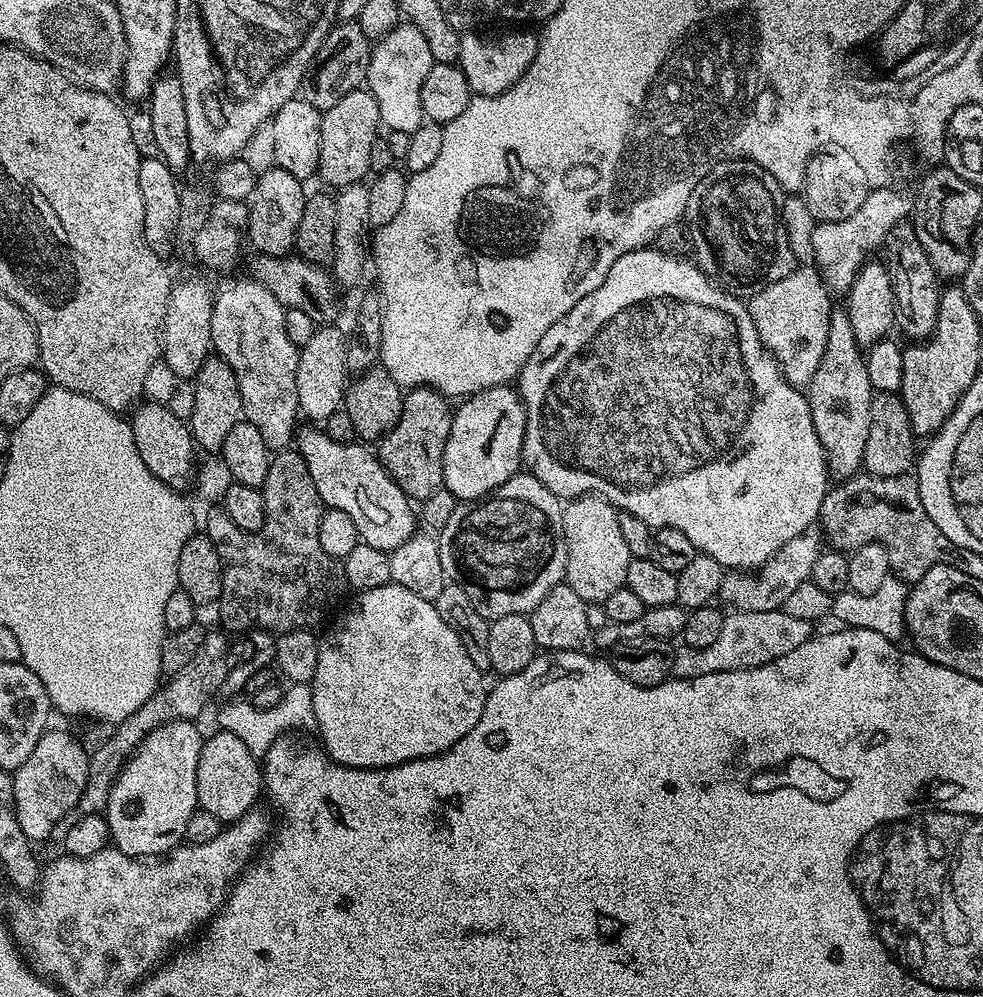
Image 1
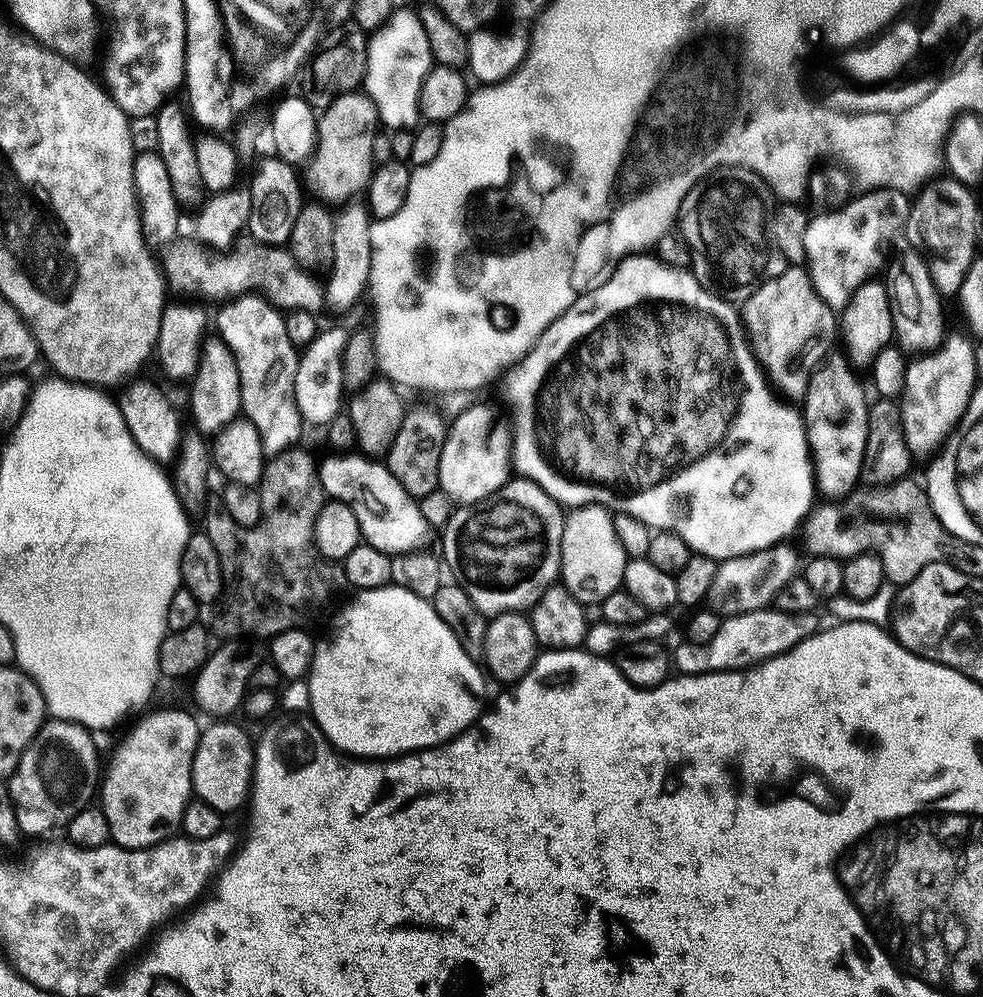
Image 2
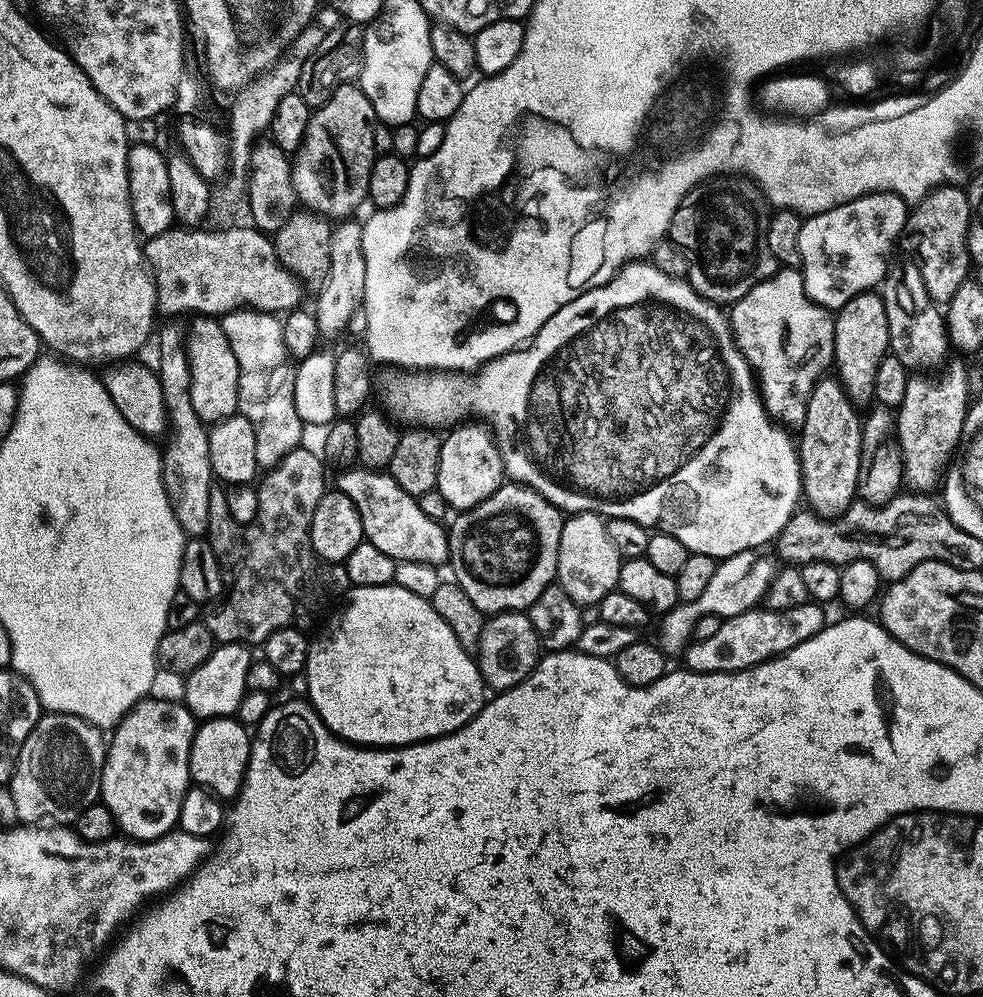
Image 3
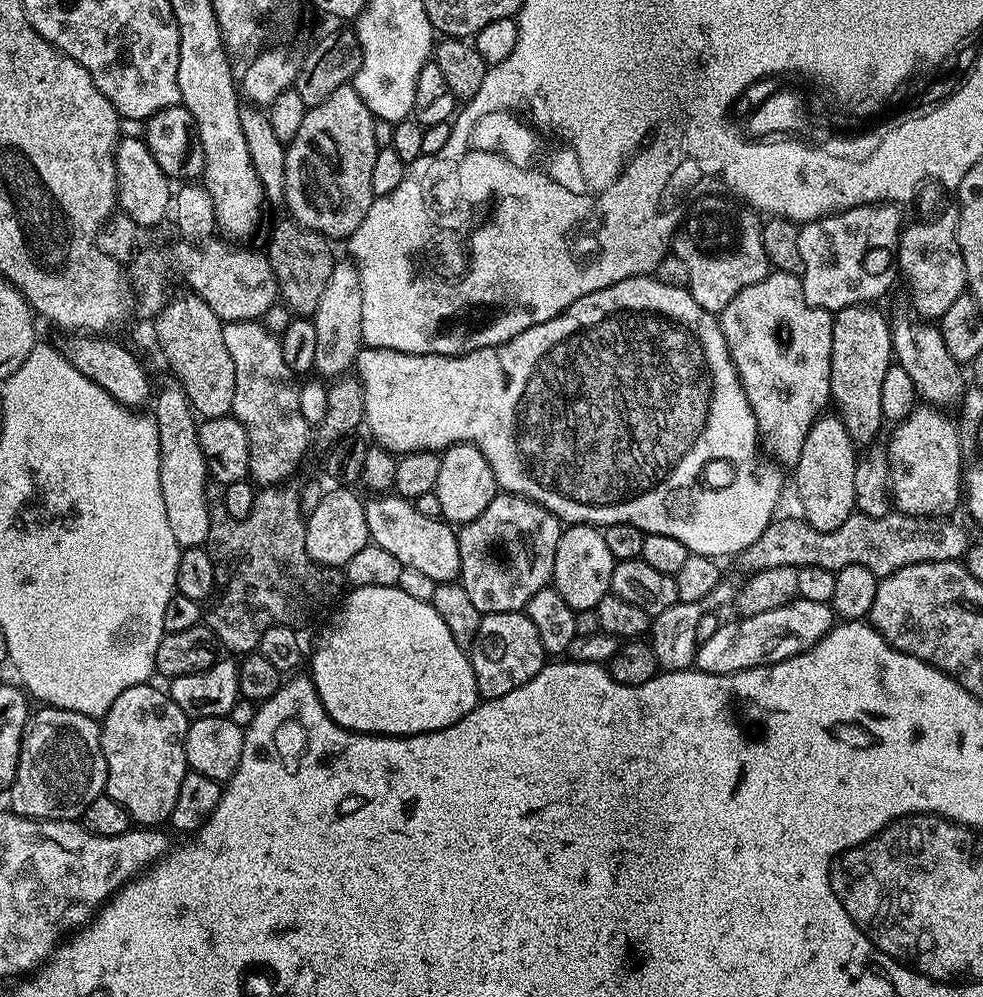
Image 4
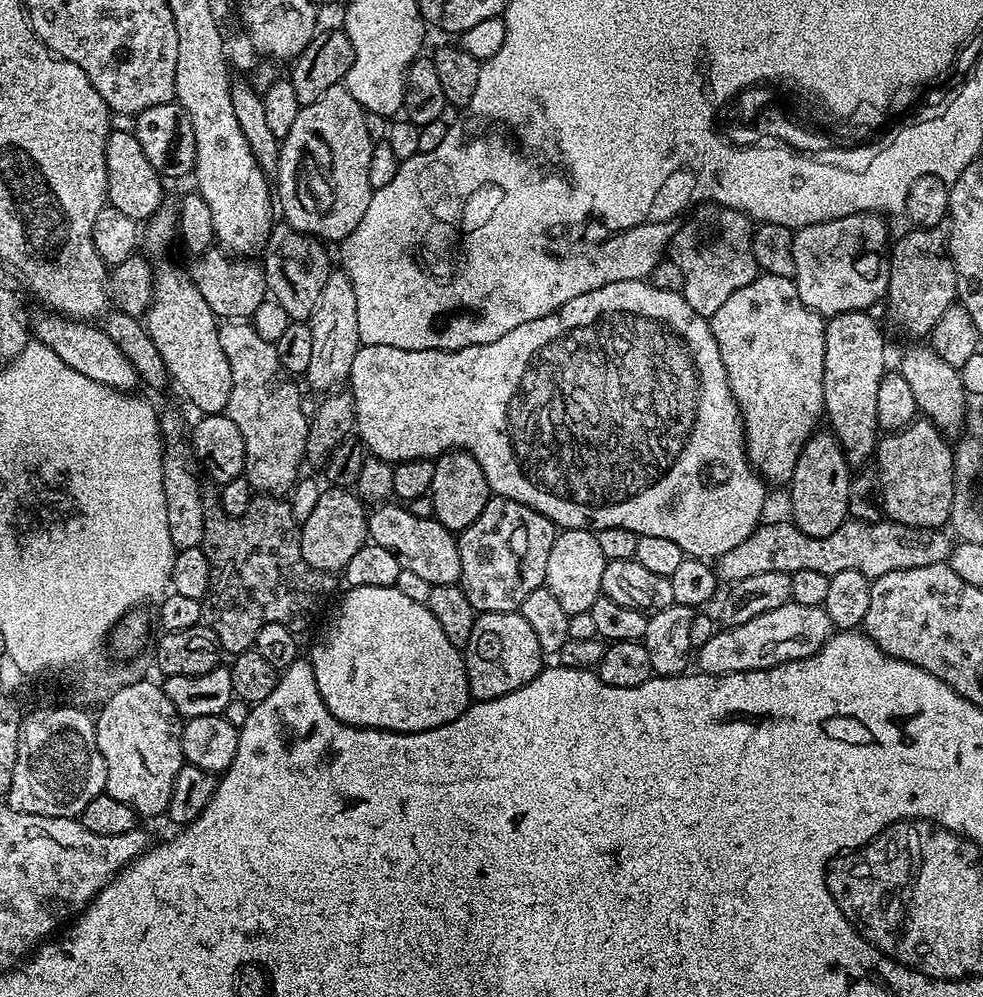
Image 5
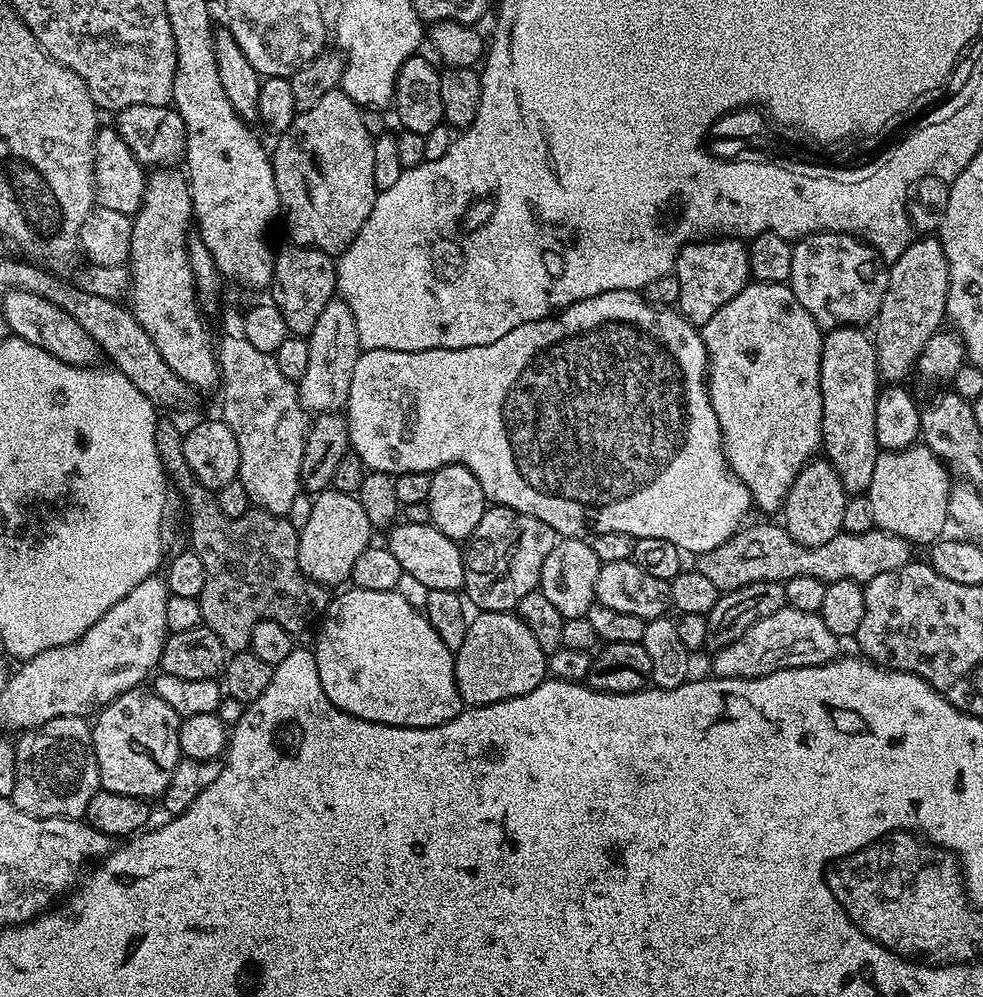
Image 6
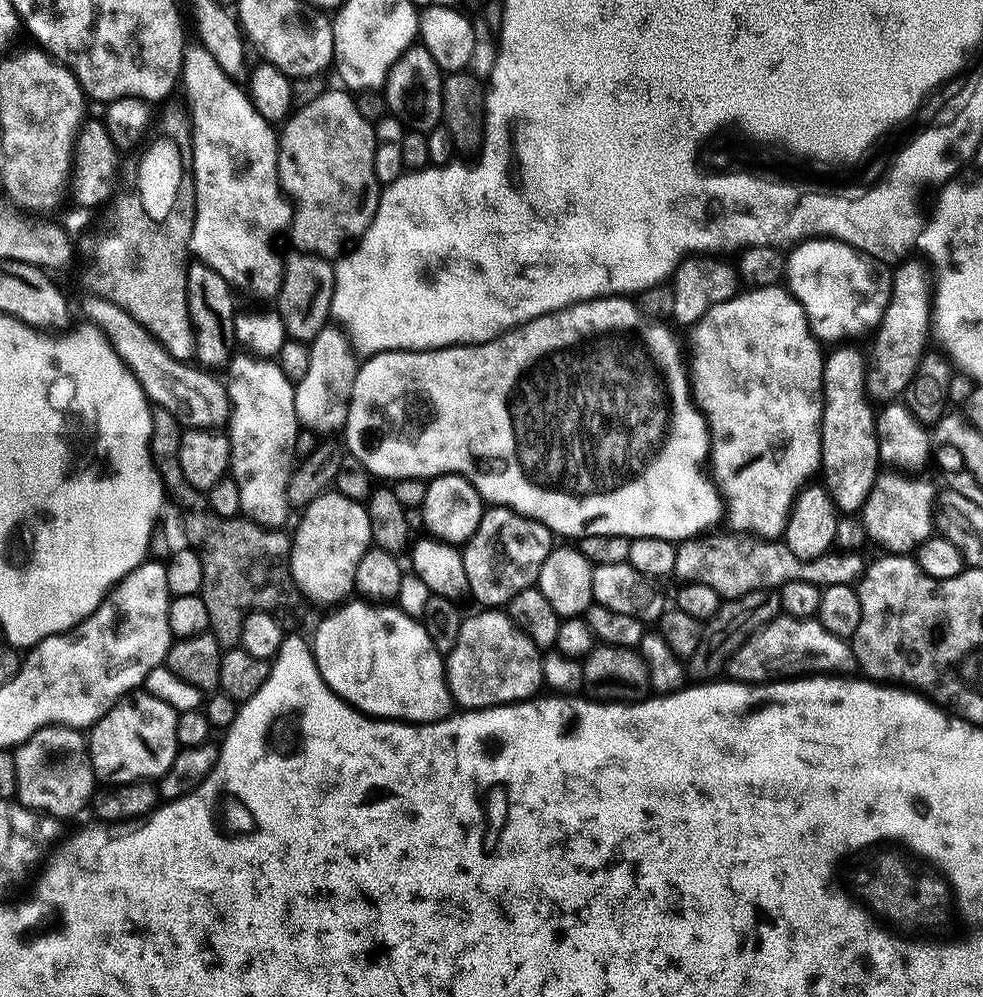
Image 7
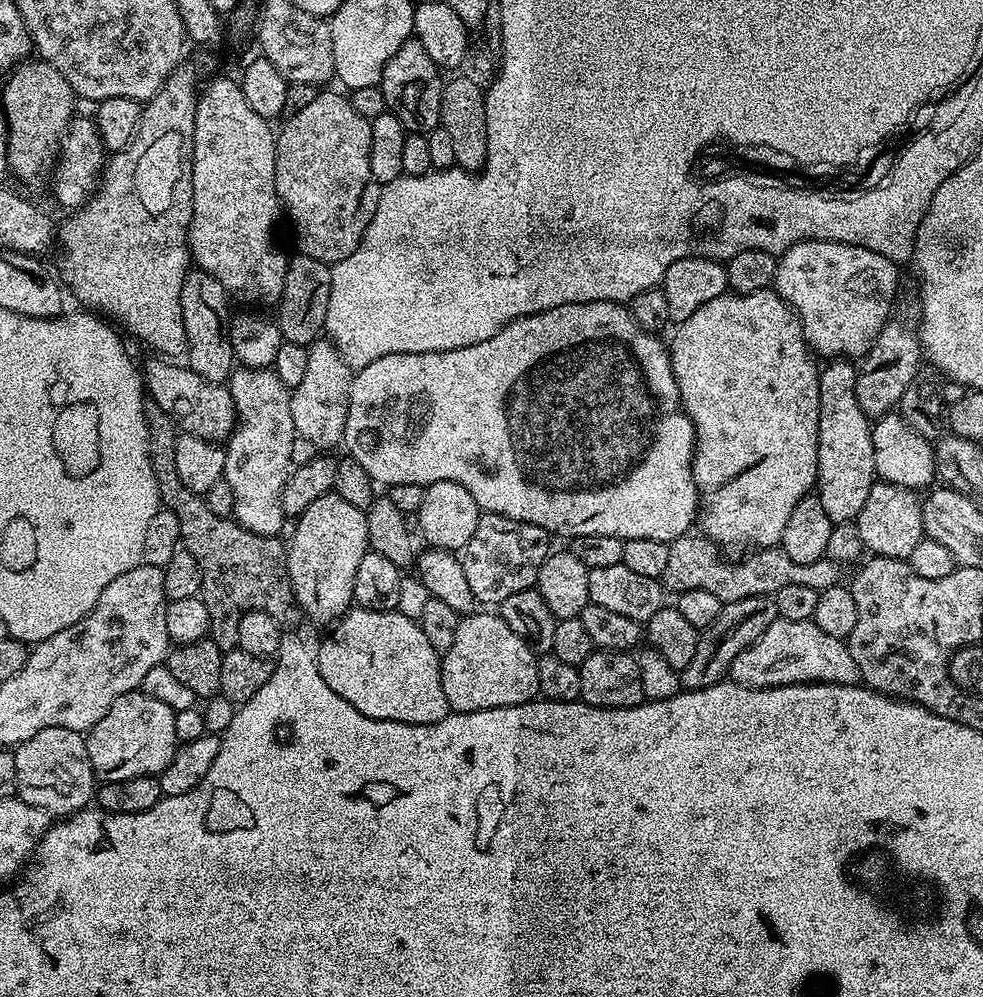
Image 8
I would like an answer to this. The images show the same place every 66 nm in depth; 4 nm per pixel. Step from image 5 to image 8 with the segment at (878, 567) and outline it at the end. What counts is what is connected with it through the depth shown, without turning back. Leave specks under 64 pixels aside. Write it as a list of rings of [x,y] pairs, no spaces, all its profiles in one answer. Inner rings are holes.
[[[703,534],[692,535],[678,536],[668,545],[670,555],[662,584],[669,593],[710,590],[710,594],[715,594],[720,599],[721,605],[726,605],[730,602],[738,602],[742,598],[775,597],[776,592],[782,590],[782,586],[790,586],[790,582],[802,582],[802,586],[821,589],[839,584],[842,580],[841,565],[827,558],[809,564],[790,562],[790,558],[786,558],[786,554],[777,546],[749,551],[741,555],[744,557],[735,564],[732,560],[724,560],[725,553],[719,544]]]

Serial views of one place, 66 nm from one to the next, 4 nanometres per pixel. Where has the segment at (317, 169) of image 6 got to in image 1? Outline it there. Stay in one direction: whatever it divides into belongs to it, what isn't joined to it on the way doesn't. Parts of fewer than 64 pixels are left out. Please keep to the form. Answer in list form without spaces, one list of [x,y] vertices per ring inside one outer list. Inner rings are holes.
[[[371,91],[351,92],[338,102],[338,106],[330,106],[330,110],[323,112],[320,118],[319,179],[324,179],[332,190],[361,183],[372,164],[372,143],[376,140],[376,131],[381,131],[381,128],[378,102]]]

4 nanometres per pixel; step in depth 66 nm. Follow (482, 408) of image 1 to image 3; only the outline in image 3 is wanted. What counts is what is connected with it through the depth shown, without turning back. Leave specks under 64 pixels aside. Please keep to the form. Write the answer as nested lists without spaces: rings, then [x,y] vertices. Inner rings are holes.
[[[474,422],[453,427],[443,437],[438,458],[438,478],[435,489],[442,494],[449,509],[467,510],[478,506],[505,483],[504,460],[496,442],[480,430]]]

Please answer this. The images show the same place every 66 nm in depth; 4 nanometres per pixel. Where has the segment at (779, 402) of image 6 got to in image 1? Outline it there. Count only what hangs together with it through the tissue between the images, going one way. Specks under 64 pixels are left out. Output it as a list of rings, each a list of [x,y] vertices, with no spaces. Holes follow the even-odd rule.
[[[812,266],[796,267],[786,278],[767,284],[758,295],[751,297],[750,311],[756,333],[779,364],[784,379],[795,388],[807,389],[814,378],[814,370],[818,370],[830,334],[830,318],[834,311],[831,298],[829,289],[824,287],[824,279]]]

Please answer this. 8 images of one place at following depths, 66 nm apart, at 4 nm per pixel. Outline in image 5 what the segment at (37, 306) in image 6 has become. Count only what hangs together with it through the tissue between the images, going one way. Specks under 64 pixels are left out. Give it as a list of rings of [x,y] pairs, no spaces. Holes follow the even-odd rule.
[[[51,310],[43,314],[45,316],[38,317],[36,324],[34,320],[35,339],[54,350],[54,354],[58,354],[58,358],[62,358],[62,362],[66,362],[70,370],[78,370],[78,374],[86,374],[86,378],[102,382],[104,386],[115,388],[117,392],[131,393],[135,389],[132,387],[137,386],[138,379],[134,366],[116,342],[107,336],[103,327],[95,328],[95,323],[74,320]]]

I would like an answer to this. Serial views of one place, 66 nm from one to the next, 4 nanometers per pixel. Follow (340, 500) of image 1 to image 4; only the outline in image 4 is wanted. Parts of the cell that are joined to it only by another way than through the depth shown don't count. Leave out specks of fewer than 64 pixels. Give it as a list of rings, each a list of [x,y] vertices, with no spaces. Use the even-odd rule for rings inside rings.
[[[380,494],[364,505],[371,543],[394,554],[401,566],[418,570],[437,582],[452,582],[460,574],[460,555],[453,525],[443,519],[420,514],[413,501],[395,494]]]

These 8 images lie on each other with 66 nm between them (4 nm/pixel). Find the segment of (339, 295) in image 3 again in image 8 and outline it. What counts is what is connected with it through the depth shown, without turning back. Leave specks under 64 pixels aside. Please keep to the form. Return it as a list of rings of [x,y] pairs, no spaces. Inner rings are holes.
[[[321,338],[308,348],[310,363],[306,366],[306,375],[296,388],[291,389],[290,414],[301,441],[309,440],[316,450],[332,450],[344,439],[344,427],[348,417],[348,399],[352,389],[353,369],[340,357],[335,344],[327,338]]]

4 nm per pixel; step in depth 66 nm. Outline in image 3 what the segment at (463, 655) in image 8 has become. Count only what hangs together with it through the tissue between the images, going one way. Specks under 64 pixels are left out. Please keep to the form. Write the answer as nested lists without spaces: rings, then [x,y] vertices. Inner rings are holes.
[[[523,611],[495,613],[484,625],[474,659],[489,689],[505,692],[507,688],[521,684],[542,659],[540,639],[527,614]]]

